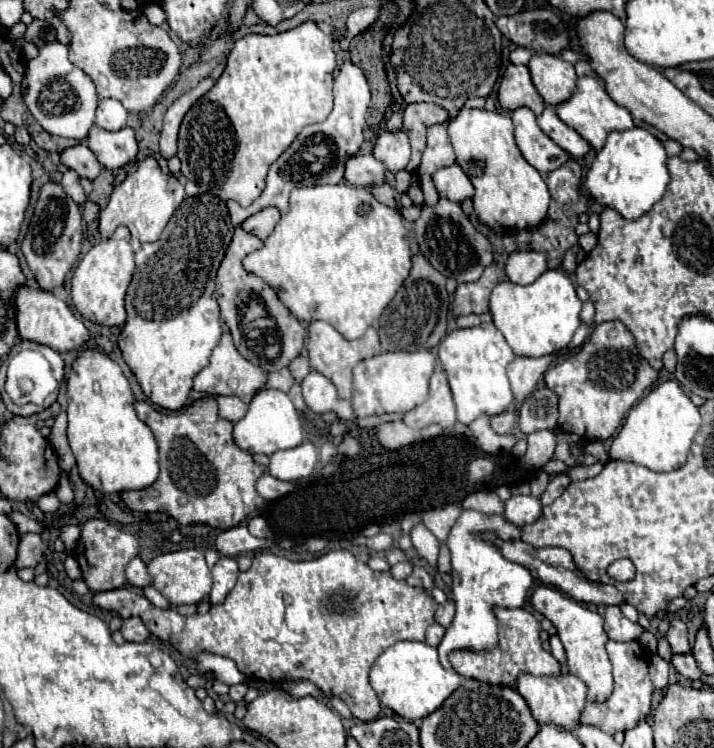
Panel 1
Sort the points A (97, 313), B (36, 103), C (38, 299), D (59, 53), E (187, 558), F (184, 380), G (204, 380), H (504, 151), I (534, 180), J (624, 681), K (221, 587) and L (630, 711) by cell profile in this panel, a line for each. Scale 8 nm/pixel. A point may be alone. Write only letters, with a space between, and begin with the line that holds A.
A
B D
C
E
F
G
H I
J L
K

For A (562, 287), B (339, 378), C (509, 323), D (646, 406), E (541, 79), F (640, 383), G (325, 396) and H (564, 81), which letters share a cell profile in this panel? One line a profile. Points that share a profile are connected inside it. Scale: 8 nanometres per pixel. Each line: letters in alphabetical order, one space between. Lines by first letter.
A C
B
D
E H
F
G

